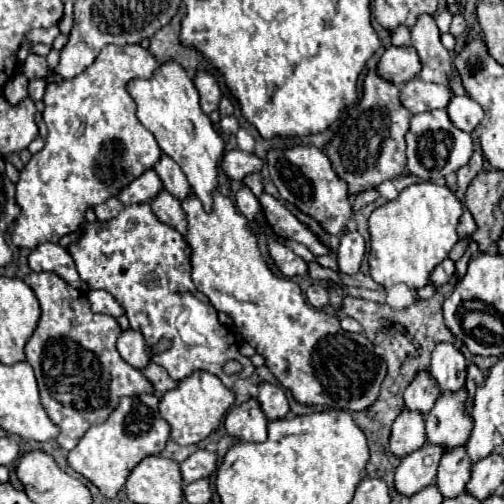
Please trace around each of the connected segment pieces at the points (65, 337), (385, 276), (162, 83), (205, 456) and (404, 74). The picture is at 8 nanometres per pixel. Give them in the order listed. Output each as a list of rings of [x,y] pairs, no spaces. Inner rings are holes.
[[[45,271],[29,273],[27,277],[23,277],[23,281],[33,289],[41,305],[39,325],[25,347],[27,363],[35,369],[39,391],[41,391],[41,403],[47,415],[55,425],[59,425],[61,433],[57,437],[57,443],[63,449],[73,449],[89,427],[105,421],[109,413],[113,413],[121,397],[137,397],[137,393],[155,393],[155,389],[153,383],[139,369],[129,365],[117,353],[115,343],[117,337],[121,335],[121,327],[117,319],[93,313],[89,309],[89,299],[81,289],[73,289],[71,285],[65,285],[65,281],[57,277],[57,273],[45,273]]]
[[[421,181],[405,187],[397,199],[377,207],[369,217],[371,277],[383,287],[395,283],[405,283],[411,289],[425,287],[429,283],[429,273],[459,241],[457,223],[461,215],[463,203],[457,201],[457,195],[447,185]]]
[[[169,61],[163,63],[151,79],[131,81],[129,93],[137,103],[137,119],[141,121],[141,125],[145,125],[145,129],[153,133],[163,153],[177,161],[205,211],[213,211],[213,193],[217,193],[221,187],[219,163],[223,159],[225,143],[215,131],[211,119],[199,107],[199,93],[191,77],[179,63]]]
[[[197,449],[187,461],[181,463],[181,475],[185,483],[193,483],[201,477],[209,477],[217,471],[217,453]]]
[[[389,47],[379,61],[379,75],[397,87],[415,79],[421,71],[421,59],[413,47]]]

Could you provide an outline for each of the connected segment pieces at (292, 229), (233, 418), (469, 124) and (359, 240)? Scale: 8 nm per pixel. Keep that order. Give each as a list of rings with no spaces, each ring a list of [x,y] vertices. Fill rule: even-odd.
[[[263,193],[259,197],[259,203],[261,203],[263,215],[265,215],[267,223],[271,225],[271,229],[275,231],[275,235],[279,235],[279,237],[293,237],[293,241],[303,243],[313,255],[329,253],[329,249],[323,247],[321,241],[303,223],[299,223],[297,217],[289,209],[285,209],[275,197]]]
[[[257,399],[233,407],[225,417],[225,429],[239,441],[265,441],[267,439],[267,417]]]
[[[463,95],[463,97],[453,97],[449,107],[447,107],[447,113],[449,113],[449,119],[455,127],[459,127],[461,131],[475,131],[477,125],[485,119],[485,111],[483,107],[473,101],[471,97]]]
[[[349,231],[341,237],[341,245],[337,249],[339,271],[341,275],[355,275],[361,269],[365,257],[365,241],[357,231]]]

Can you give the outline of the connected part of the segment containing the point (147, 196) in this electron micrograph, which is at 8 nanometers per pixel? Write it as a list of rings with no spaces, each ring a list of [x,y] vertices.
[[[145,171],[141,177],[137,177],[127,189],[123,189],[119,193],[119,201],[123,205],[141,205],[141,203],[151,203],[153,197],[157,197],[157,193],[163,191],[161,179],[157,177],[157,173]]]

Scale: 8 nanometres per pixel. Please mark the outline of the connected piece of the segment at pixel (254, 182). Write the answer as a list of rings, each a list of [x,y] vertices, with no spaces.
[[[251,173],[251,175],[247,175],[247,177],[243,179],[243,183],[245,183],[257,197],[263,193],[263,177],[261,177],[259,173]]]

